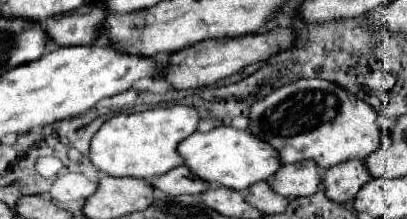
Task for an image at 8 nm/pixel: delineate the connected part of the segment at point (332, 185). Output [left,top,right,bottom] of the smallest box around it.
[322,161,370,203]

